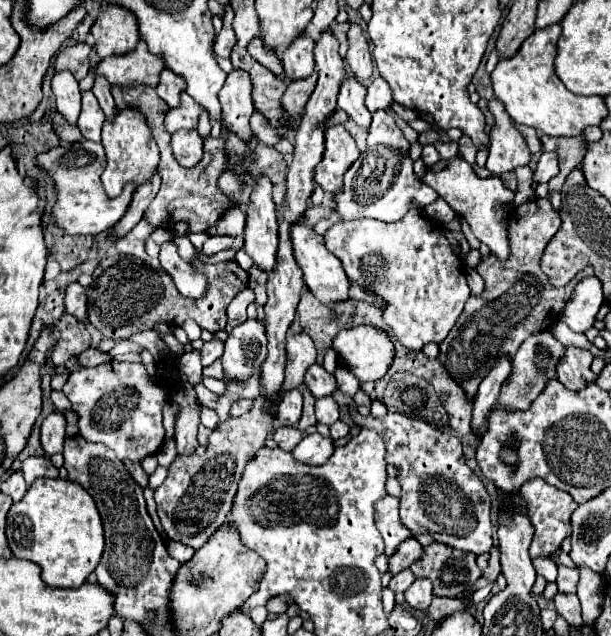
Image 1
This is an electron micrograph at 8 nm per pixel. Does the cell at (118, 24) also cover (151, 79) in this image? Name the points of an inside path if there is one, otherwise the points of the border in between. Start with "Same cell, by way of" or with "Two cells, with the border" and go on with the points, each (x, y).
Two cells, with the border (101, 60), (104, 60), (105, 58), (110, 58), (111, 56), (124, 56), (125, 54), (133, 53), (135, 51), (135, 48), (139, 45), (140, 41)

